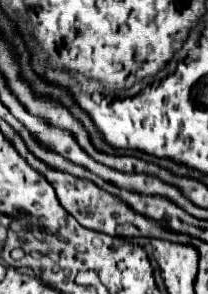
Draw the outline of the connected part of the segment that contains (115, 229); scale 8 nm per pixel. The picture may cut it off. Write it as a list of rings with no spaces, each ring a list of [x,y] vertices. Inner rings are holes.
[[[37,162],[35,166],[41,176],[45,176],[45,180],[55,188],[55,194],[61,202],[61,206],[85,228],[89,230],[97,230],[97,232],[103,232],[103,234],[109,234],[109,236],[143,236],[143,238],[159,238],[159,240],[179,240],[181,244],[185,242],[191,242],[187,234],[173,234],[173,232],[167,232],[163,230],[161,226],[157,226],[153,220],[145,218],[145,216],[139,216],[137,212],[133,212],[127,204],[123,204],[117,196],[111,196],[109,192],[97,188],[93,182],[89,180],[81,180],[81,178],[75,178],[71,174],[65,174],[65,172],[57,172],[57,170],[51,170],[49,166],[45,166],[43,162]],[[129,224],[129,226],[135,226],[137,232],[123,232],[123,226]]]

